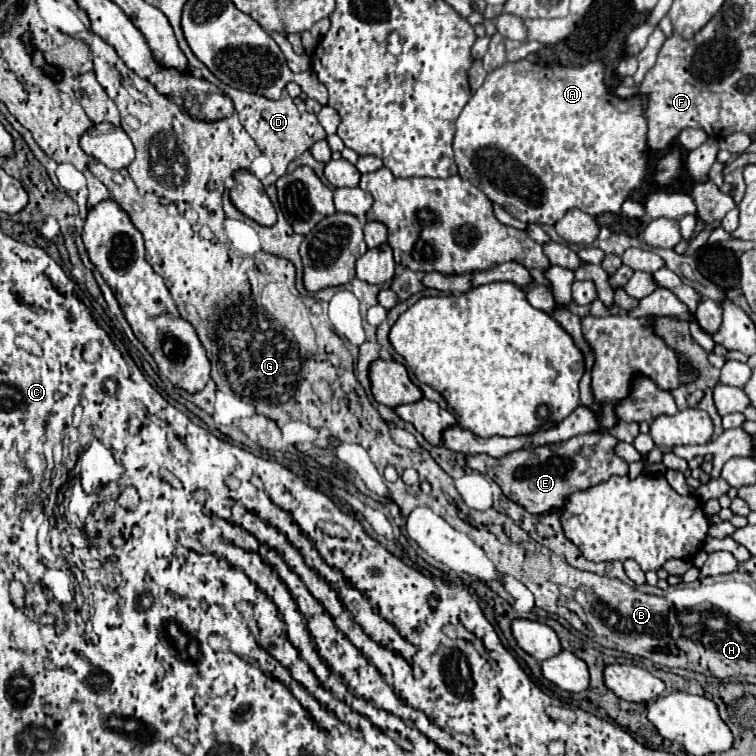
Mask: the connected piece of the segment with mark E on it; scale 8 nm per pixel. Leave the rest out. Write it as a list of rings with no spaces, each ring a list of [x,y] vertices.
[[[590,432],[574,436],[560,444],[526,448],[524,452],[502,456],[500,460],[484,454],[474,454],[468,458],[468,466],[472,470],[488,474],[502,488],[504,496],[520,504],[526,512],[534,516],[544,516],[550,510],[562,512],[564,500],[572,492],[588,490],[612,476],[626,476],[628,462],[614,452],[616,444],[618,438],[614,438],[610,432]]]

